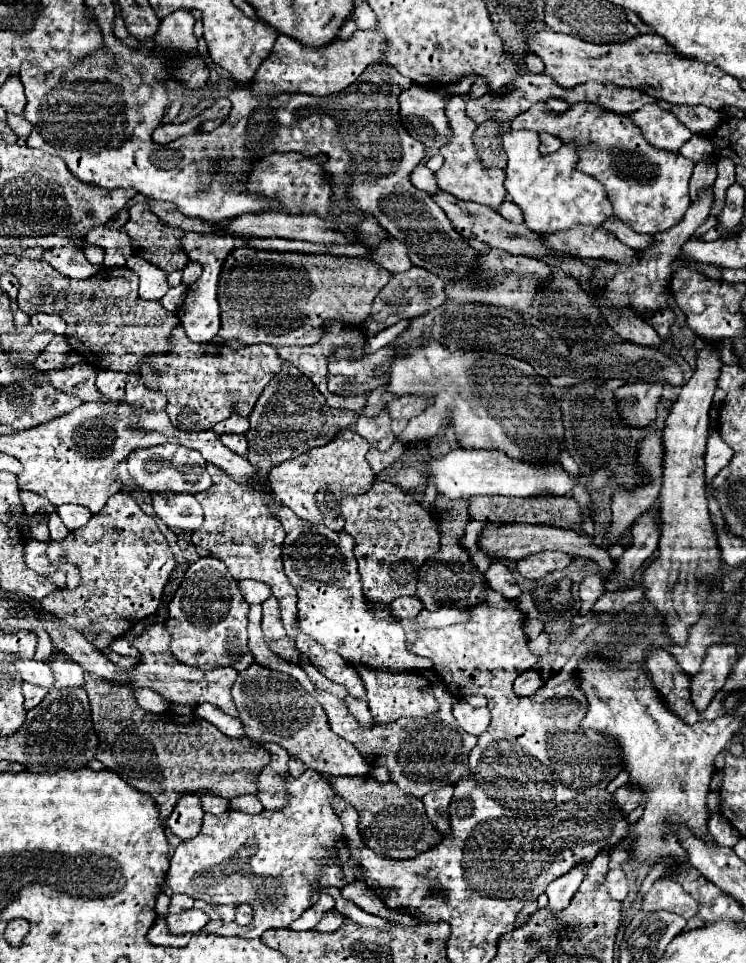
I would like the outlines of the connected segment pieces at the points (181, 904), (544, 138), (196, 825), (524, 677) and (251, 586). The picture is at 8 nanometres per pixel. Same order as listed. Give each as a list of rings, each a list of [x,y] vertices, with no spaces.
[[[172,895],[169,906],[169,912],[177,913],[193,908],[194,899],[192,897],[184,897],[184,895]]]
[[[540,133],[540,151],[542,153],[554,153],[562,147],[564,143],[560,141],[560,137],[550,135],[550,133]]]
[[[184,795],[174,807],[172,815],[166,821],[166,827],[180,837],[182,841],[196,837],[202,825],[204,811],[200,807],[200,795]]]
[[[537,666],[537,671],[524,671],[518,675],[518,679],[514,681],[514,693],[518,697],[530,697],[534,695],[544,683],[540,679],[540,666]]]
[[[240,581],[240,593],[248,603],[264,603],[272,591],[268,589],[268,585],[260,583],[260,581]]]

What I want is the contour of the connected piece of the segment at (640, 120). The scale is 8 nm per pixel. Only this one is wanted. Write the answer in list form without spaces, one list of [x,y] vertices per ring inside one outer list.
[[[658,105],[638,109],[636,113],[630,113],[630,119],[640,127],[644,139],[656,149],[678,153],[692,137],[692,133],[688,133],[688,129],[684,129],[670,111],[660,109]]]

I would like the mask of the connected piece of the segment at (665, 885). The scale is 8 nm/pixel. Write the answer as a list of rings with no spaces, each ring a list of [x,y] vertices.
[[[658,879],[652,885],[652,889],[646,893],[642,909],[644,911],[664,909],[664,911],[672,911],[690,919],[698,913],[698,903],[688,893],[684,893],[684,889],[678,883],[668,879]]]

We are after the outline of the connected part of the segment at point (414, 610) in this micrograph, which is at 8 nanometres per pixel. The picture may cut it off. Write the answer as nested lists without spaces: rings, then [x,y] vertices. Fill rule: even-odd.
[[[398,597],[396,601],[390,603],[390,611],[398,619],[414,619],[422,609],[424,609],[424,605],[418,597]]]

